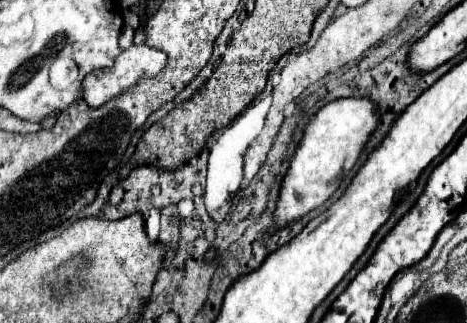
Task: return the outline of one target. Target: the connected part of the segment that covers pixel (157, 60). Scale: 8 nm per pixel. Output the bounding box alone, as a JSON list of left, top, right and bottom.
[83,44,167,108]

